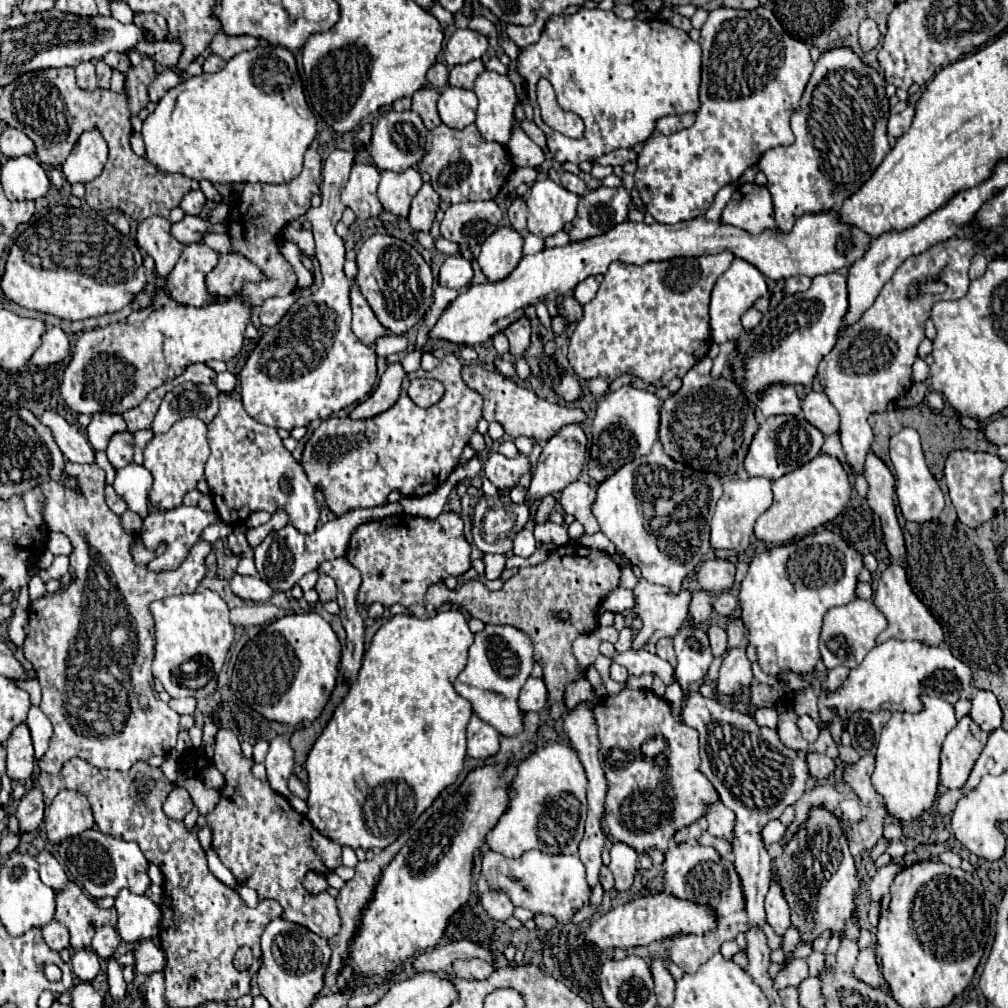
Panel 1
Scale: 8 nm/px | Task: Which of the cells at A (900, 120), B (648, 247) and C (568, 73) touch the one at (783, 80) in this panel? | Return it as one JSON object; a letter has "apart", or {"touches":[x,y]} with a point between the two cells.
{"A":"apart","B":{"touches":[700,214]},"C":{"touches":[700,77]}}

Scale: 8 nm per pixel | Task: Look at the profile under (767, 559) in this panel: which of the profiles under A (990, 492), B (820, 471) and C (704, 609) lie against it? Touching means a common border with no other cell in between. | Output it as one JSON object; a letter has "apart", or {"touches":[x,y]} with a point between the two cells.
{"A":"apart","B":{"touches":[795,538]},"C":"apart"}

